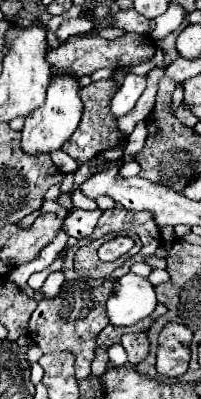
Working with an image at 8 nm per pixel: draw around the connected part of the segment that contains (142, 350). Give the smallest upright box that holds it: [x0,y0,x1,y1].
[120,332,148,366]

